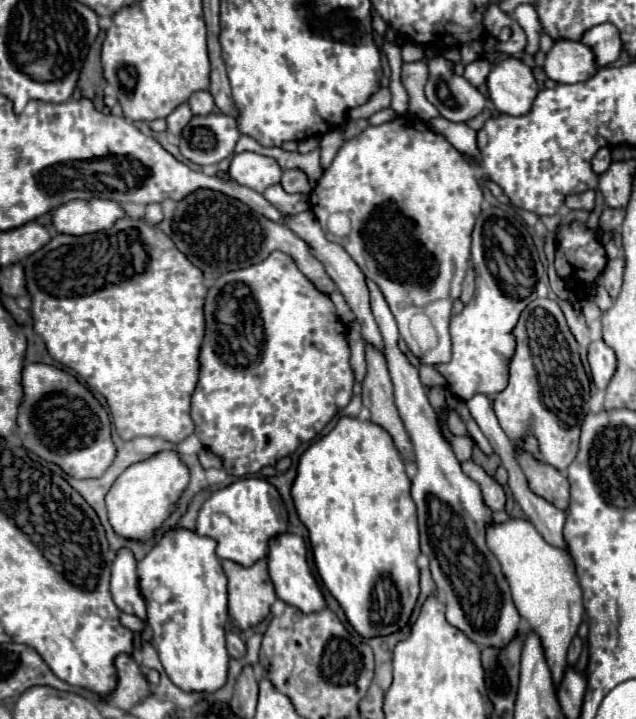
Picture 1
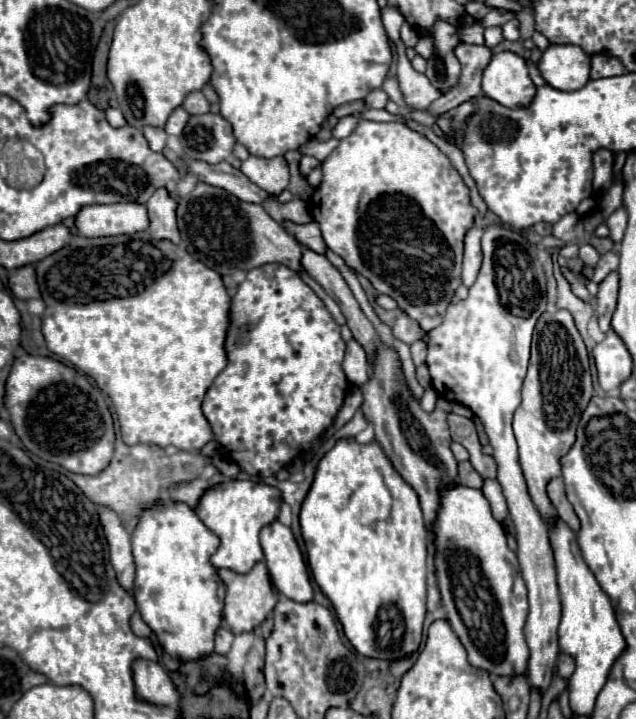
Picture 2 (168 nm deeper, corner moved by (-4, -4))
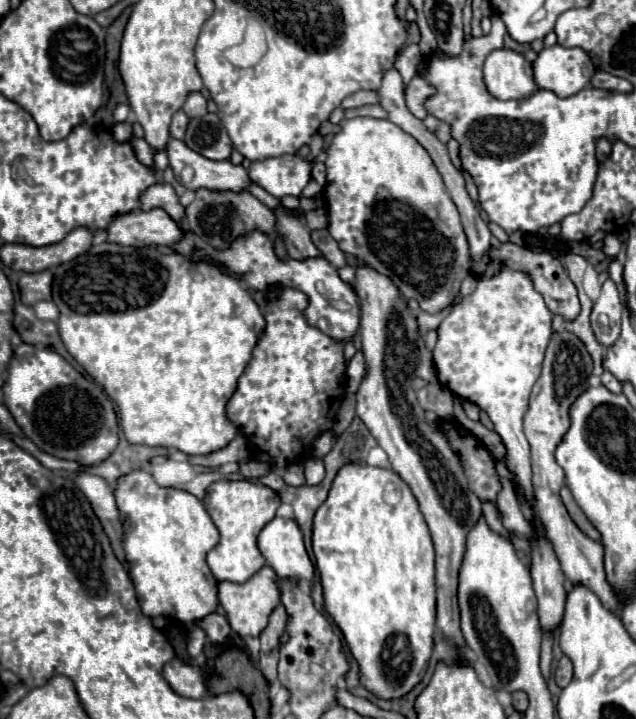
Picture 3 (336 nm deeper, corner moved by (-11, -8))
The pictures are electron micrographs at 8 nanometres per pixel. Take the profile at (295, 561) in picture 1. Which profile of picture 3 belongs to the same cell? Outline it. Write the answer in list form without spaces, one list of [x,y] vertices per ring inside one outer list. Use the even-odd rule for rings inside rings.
[[[274,517],[258,535],[258,549],[280,579],[312,581],[314,565],[306,553],[302,533],[292,519]]]

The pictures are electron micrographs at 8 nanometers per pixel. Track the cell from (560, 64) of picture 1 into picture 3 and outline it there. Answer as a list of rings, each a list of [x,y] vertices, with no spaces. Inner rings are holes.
[[[562,45],[544,47],[532,67],[536,85],[558,97],[570,97],[576,91],[582,91],[596,73],[596,67],[582,49]]]

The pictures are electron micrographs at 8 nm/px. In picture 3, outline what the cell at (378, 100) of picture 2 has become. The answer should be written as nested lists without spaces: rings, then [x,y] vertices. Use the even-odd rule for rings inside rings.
[[[356,91],[342,101],[342,107],[350,109],[350,107],[362,107],[362,105],[370,105],[370,103],[378,103],[378,97],[374,91]]]

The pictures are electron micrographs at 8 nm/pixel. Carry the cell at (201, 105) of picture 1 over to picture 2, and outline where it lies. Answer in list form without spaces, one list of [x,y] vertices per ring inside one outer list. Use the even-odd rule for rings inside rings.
[[[195,91],[185,97],[183,107],[189,111],[189,115],[201,115],[201,113],[209,113],[211,103],[205,99],[205,95],[201,91]]]

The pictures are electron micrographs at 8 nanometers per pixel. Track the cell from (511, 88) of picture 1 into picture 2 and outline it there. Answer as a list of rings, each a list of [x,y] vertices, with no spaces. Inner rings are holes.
[[[509,51],[493,55],[483,71],[483,93],[509,109],[527,107],[535,97],[535,85],[525,59]]]

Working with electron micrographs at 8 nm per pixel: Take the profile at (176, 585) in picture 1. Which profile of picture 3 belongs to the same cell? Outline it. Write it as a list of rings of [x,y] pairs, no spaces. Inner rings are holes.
[[[146,469],[118,477],[114,499],[120,519],[124,519],[122,547],[128,573],[134,581],[144,615],[168,615],[190,627],[192,619],[216,611],[218,581],[206,563],[206,553],[218,543],[220,535],[204,503],[188,491],[160,487]]]

